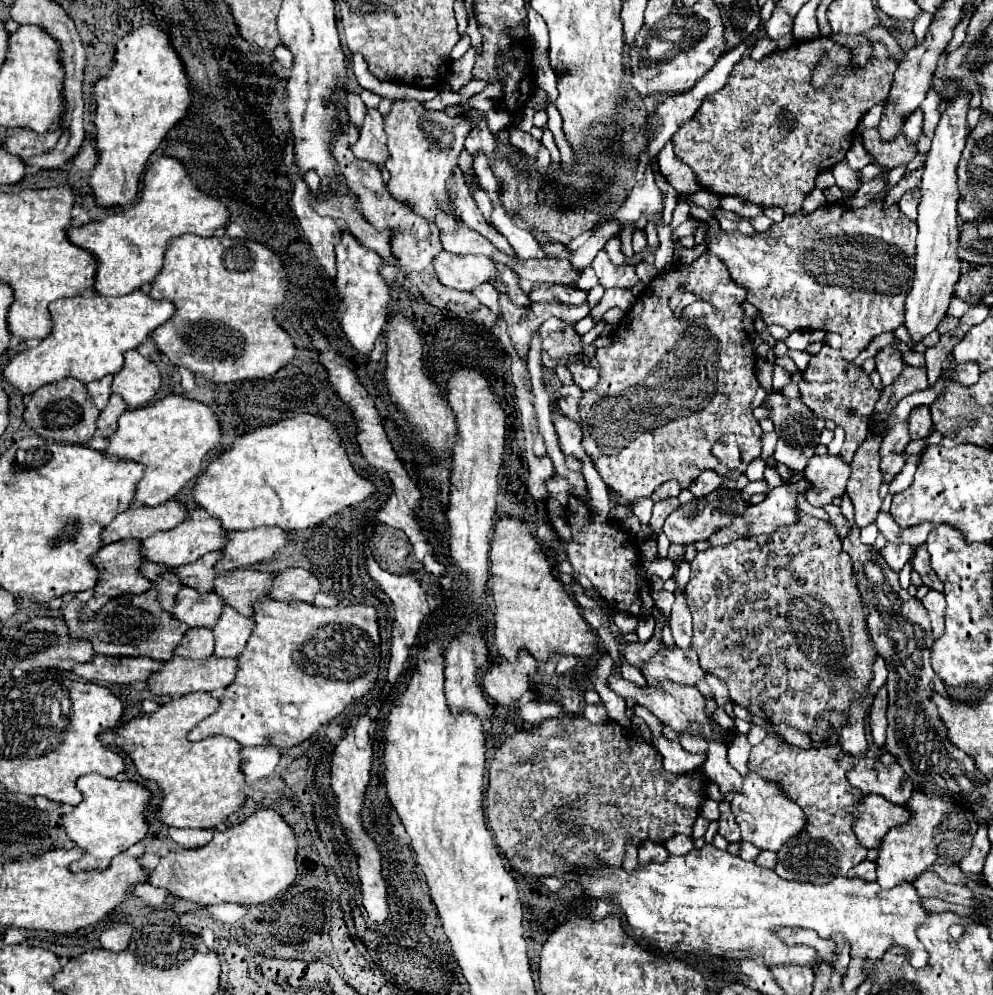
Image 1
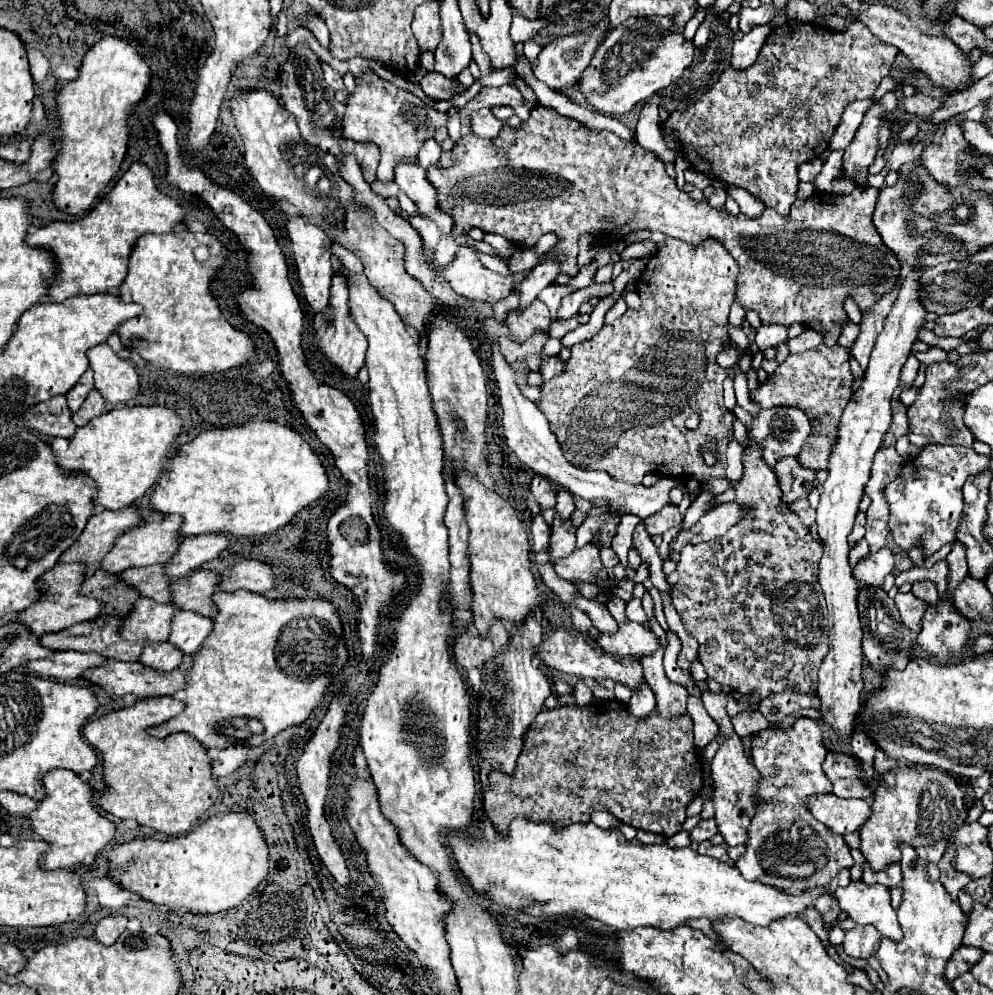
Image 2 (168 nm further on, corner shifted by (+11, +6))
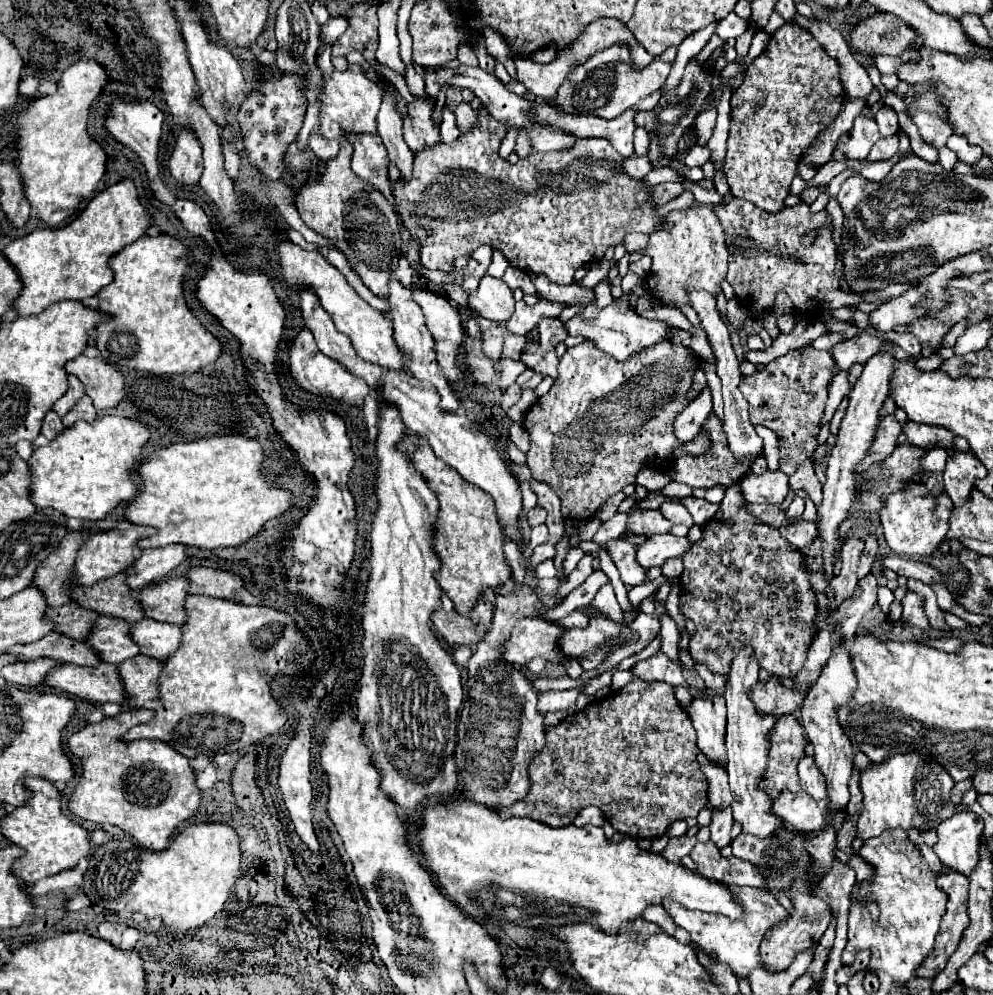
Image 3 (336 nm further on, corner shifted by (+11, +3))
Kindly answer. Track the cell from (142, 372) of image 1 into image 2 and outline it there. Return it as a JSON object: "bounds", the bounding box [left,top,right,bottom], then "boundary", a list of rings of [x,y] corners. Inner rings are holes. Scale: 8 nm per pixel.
{"bounds":[86,343,138,403],"boundary":[[[100,343],[86,353],[90,369],[94,371],[94,387],[108,403],[124,403],[138,393],[136,369],[116,357],[110,345]]]}

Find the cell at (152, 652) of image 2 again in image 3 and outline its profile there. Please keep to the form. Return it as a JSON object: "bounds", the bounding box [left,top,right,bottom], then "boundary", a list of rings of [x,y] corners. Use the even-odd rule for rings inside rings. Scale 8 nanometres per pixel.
{"bounds":[118,656,164,706],"boundary":[[[134,656],[124,660],[118,670],[126,684],[126,692],[130,700],[128,706],[144,706],[146,702],[158,698],[158,680],[162,676],[164,660],[150,660],[150,656]]]}

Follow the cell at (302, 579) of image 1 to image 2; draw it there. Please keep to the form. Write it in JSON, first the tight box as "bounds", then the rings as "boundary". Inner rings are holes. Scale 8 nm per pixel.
{"bounds":[218,561,274,595],"boundary":[[[240,561],[234,567],[220,573],[218,589],[222,591],[252,591],[258,595],[266,595],[274,585],[272,569],[260,561]]]}

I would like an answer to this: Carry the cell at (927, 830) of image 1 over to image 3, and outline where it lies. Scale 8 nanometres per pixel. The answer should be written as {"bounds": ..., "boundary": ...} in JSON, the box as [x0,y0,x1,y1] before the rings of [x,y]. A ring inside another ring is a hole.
{"bounds":[858,754,966,842],"boundary":[[[894,754],[890,756],[890,760],[882,762],[882,764],[874,764],[868,770],[862,772],[860,778],[860,788],[864,792],[864,808],[860,812],[858,818],[858,838],[862,842],[870,840],[872,836],[880,836],[884,830],[894,830],[894,828],[904,828],[904,830],[934,830],[942,820],[948,820],[950,816],[966,810],[964,804],[952,804],[950,796],[952,796],[952,788],[954,788],[954,780],[950,778],[950,774],[934,760],[926,760],[920,754]]]}

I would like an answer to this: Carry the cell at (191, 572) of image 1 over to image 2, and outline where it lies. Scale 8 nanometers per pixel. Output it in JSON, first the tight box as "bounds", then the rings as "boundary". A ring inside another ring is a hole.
{"bounds":[118,565,170,603],"boundary":[[[164,565],[132,567],[122,571],[118,579],[136,589],[140,597],[148,597],[156,603],[170,603],[170,593],[166,593],[166,585],[170,583],[170,579],[164,575]]]}

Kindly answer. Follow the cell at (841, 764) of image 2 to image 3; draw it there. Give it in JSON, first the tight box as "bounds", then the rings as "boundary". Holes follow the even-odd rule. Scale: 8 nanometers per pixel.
{"bounds":[798,758,826,800],"boundary":[[[802,758],[798,764],[798,774],[802,788],[816,800],[826,800],[826,780],[822,780],[822,772],[814,764],[814,758]]]}

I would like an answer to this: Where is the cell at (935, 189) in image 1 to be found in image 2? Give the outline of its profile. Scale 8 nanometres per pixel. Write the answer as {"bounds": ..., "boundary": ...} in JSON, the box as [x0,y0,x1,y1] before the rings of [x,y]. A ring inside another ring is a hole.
{"bounds":[816,269,926,739],"boundary":[[[912,269],[906,277],[906,285],[902,285],[898,293],[898,301],[892,305],[890,315],[886,317],[886,325],[876,339],[876,345],[870,355],[868,369],[864,371],[862,385],[854,391],[848,401],[842,419],[836,431],[836,443],[830,451],[828,459],[828,477],[820,489],[820,503],[816,507],[816,525],[818,537],[822,541],[824,553],[820,559],[820,587],[828,605],[828,625],[830,625],[830,651],[818,669],[818,687],[816,695],[820,699],[820,721],[830,725],[840,739],[846,739],[854,733],[856,713],[860,709],[860,693],[862,693],[862,627],[858,619],[858,583],[852,577],[852,569],[848,565],[848,535],[854,525],[854,517],[858,513],[858,505],[864,495],[864,487],[870,477],[870,465],[876,451],[882,447],[882,439],[890,427],[892,411],[890,399],[894,389],[898,387],[900,371],[912,351],[912,343],[922,329],[926,311],[918,301],[918,271]]]}

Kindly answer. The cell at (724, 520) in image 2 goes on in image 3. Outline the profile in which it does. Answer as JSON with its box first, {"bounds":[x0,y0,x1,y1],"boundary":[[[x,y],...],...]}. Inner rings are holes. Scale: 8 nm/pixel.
{"bounds":[636,534,694,568],"boundary":[[[674,534],[648,536],[648,540],[638,546],[636,558],[638,558],[638,564],[642,564],[644,568],[662,566],[664,560],[682,556],[686,550],[690,550],[692,544],[694,542],[690,542],[688,536],[684,536],[684,538],[674,536]]]}

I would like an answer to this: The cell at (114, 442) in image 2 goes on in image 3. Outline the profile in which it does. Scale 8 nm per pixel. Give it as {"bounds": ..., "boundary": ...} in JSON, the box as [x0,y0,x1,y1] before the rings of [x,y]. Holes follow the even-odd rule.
{"bounds":[28,416,152,520],"boundary":[[[104,416],[94,422],[78,420],[72,428],[66,428],[54,438],[48,446],[40,446],[30,456],[28,464],[32,466],[32,500],[38,508],[54,508],[66,516],[82,518],[82,520],[100,520],[104,518],[112,508],[116,508],[124,500],[132,500],[140,486],[134,478],[136,458],[142,454],[142,446],[150,440],[152,432],[146,424],[140,424],[136,420],[124,418],[124,416]]]}

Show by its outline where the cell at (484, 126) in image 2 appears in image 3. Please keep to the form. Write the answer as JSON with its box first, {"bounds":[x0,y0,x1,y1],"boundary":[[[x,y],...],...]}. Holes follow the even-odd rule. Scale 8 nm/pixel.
{"bounds":[454,102,478,132],"boundary":[[[462,102],[462,104],[456,106],[454,116],[456,116],[456,124],[458,124],[458,128],[462,132],[470,132],[474,128],[474,124],[476,124],[476,118],[478,118],[476,110],[472,110],[472,106],[466,104],[466,102]]]}

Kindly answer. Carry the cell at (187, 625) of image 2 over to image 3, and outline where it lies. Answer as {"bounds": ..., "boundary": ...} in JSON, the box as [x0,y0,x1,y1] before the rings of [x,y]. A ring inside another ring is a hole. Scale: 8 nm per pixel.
{"bounds":[132,618,182,660],"boundary":[[[142,618],[132,626],[132,640],[140,646],[140,654],[166,660],[166,656],[172,656],[182,642],[182,626],[158,624],[156,620]]]}

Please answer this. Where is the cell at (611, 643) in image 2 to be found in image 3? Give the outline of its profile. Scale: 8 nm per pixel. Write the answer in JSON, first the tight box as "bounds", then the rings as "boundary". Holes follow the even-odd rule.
{"bounds":[560,616,620,656],"boundary":[[[600,616],[592,618],[588,628],[570,628],[564,632],[560,640],[560,648],[570,656],[582,656],[586,652],[594,652],[594,648],[600,648],[606,644],[606,640],[612,640],[620,634],[620,624]]]}

